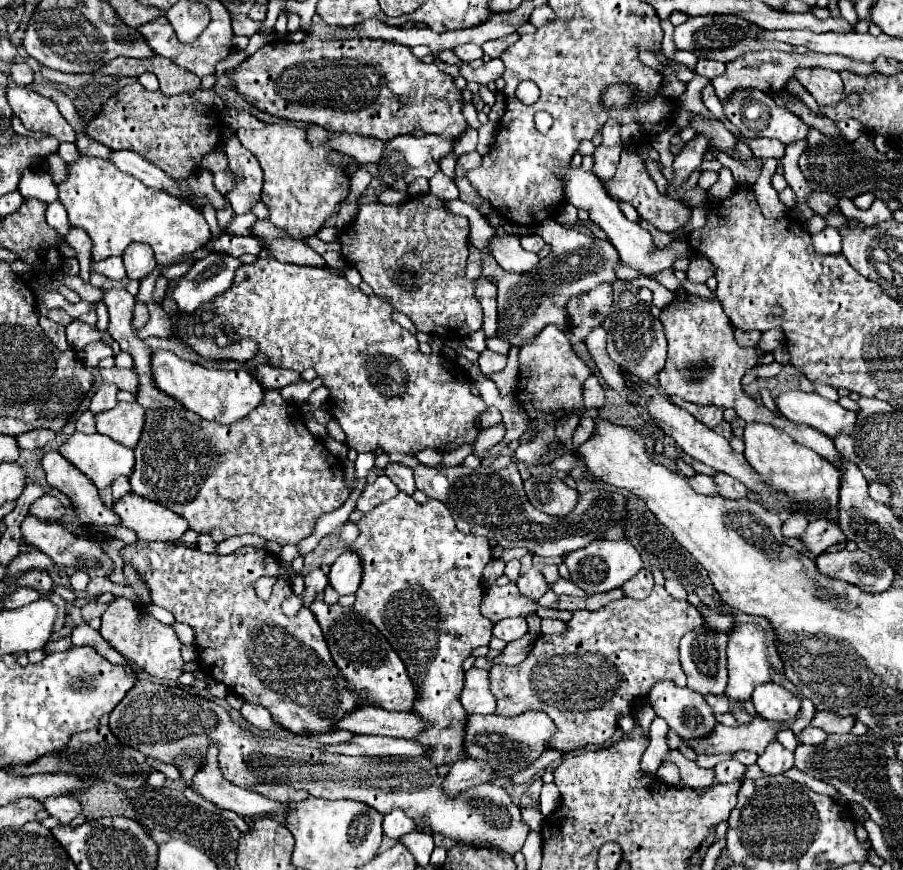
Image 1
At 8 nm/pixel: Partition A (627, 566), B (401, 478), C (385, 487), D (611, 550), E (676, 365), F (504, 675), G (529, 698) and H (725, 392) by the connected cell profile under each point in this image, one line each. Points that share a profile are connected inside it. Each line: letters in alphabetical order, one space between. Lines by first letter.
A D
B
C
E H
F G

